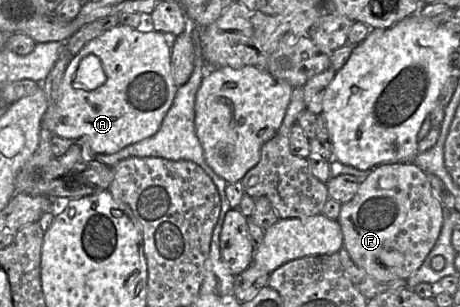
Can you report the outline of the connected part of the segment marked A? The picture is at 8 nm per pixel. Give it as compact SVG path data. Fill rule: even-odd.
M120 23L106 30L71 58L59 86L57 102L47 108L42 118L42 126L53 136L86 140L96 155L113 154L153 136L159 130L179 88L173 78L170 46L171 39L159 31L141 31ZM90 54L100 59L106 81L94 90L84 90L75 84L74 79L79 63Z

